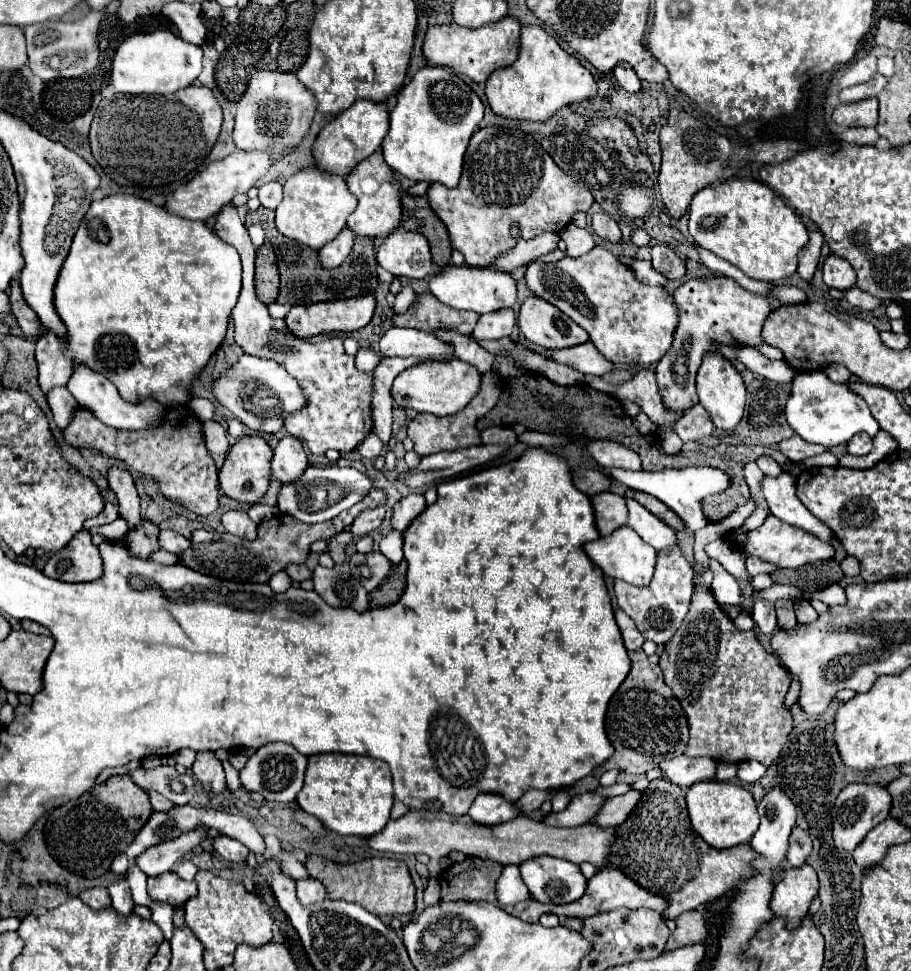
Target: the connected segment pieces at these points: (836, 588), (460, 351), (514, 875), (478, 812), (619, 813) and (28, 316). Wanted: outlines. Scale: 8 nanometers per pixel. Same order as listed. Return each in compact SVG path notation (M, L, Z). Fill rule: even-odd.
M829 585L829 587L821 589L821 591L815 591L815 593L809 595L809 597L811 597L811 599L819 599L819 601L823 601L823 603L829 605L829 607L833 607L833 605L843 605L843 603L847 601L845 589L843 589L841 585Z
M439 331L437 333L441 341L451 341L455 345L455 357L463 359L465 363L471 363L473 367L477 367L479 373L485 373L485 371L491 371L491 365L495 361L495 355L487 353L479 343L475 343L471 337L463 337L463 335L457 335L453 331Z
M505 865L503 873L497 881L497 899L501 905L507 903L519 903L529 899L529 889L523 883L521 875L519 875L519 867L517 865Z
M481 793L469 807L469 815L473 817L473 821L481 825L499 825L515 819L519 813L521 811L515 807L515 803L505 801L499 793Z
M627 791L625 795L609 797L605 805L601 805L597 817L593 817L593 821L589 823L599 827L615 827L627 819L627 815L635 809L639 799L641 799L641 791Z
M17 279L11 283L9 299L11 299L11 311L13 311L13 315L15 315L21 331L27 337L39 337L39 335L43 335L45 329L43 329L39 317L33 313L33 309L23 301L23 293L21 293L21 287L19 287Z

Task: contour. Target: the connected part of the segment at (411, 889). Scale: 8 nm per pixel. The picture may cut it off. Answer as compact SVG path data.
M309 855L305 867L311 877L319 879L325 885L329 899L345 899L351 903L359 903L373 915L399 917L411 915L415 911L415 885L403 861L373 857L353 865L333 865L321 855Z

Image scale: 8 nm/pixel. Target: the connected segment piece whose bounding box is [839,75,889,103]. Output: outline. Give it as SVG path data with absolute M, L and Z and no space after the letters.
M875 75L867 83L843 89L839 93L839 101L841 103L857 103L857 101L863 101L863 99L869 99L869 97L877 97L881 93L881 89L887 85L887 81L889 79L883 77L883 75Z

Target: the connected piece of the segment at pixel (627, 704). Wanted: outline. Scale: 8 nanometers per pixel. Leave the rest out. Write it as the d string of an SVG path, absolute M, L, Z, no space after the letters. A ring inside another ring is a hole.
M643 649L629 653L629 657L633 663L631 671L617 689L617 693L611 697L605 717L607 739L611 741L615 753L605 763L601 763L601 767L597 767L593 775L599 775L605 769L619 769L633 775L645 775L649 769L657 767L659 761L683 755L687 747L687 717L677 699L673 697L671 689L665 685L659 665L649 663Z

